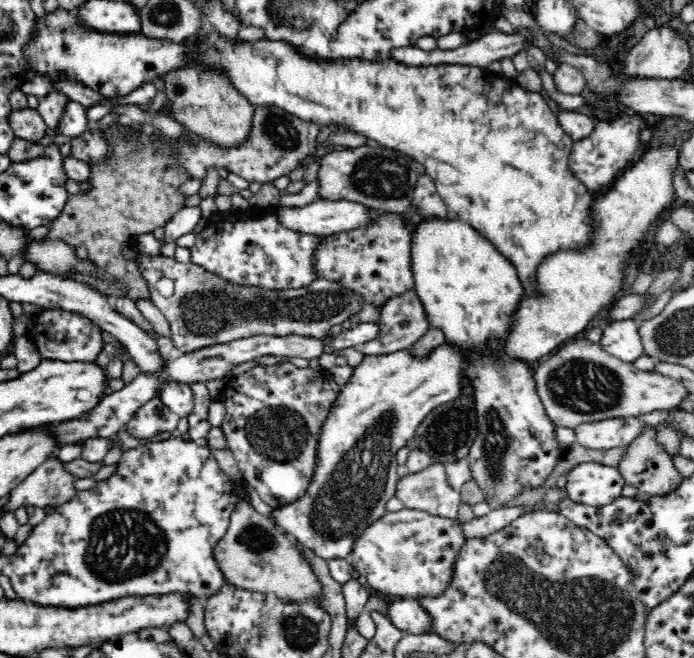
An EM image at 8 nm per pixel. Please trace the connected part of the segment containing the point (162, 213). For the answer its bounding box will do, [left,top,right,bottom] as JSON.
[45,122,191,301]

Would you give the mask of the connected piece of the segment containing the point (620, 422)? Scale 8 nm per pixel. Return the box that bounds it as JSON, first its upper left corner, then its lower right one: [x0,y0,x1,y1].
[573,417,645,451]

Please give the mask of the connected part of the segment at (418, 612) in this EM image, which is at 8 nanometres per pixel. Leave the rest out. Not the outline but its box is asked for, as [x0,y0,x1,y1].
[381,595,432,634]

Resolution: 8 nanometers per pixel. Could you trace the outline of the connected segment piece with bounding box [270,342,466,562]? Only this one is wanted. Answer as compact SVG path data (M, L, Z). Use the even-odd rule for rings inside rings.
M447 342L434 348L424 358L416 358L407 349L364 356L362 362L353 368L352 377L343 385L322 426L318 462L309 487L294 502L273 508L270 518L275 526L324 560L330 562L332 558L349 556L358 536L387 514L386 502L394 495L395 486L401 478L396 473L398 450L408 446L422 420L434 408L462 396L462 386L466 384L464 365L465 354Z

